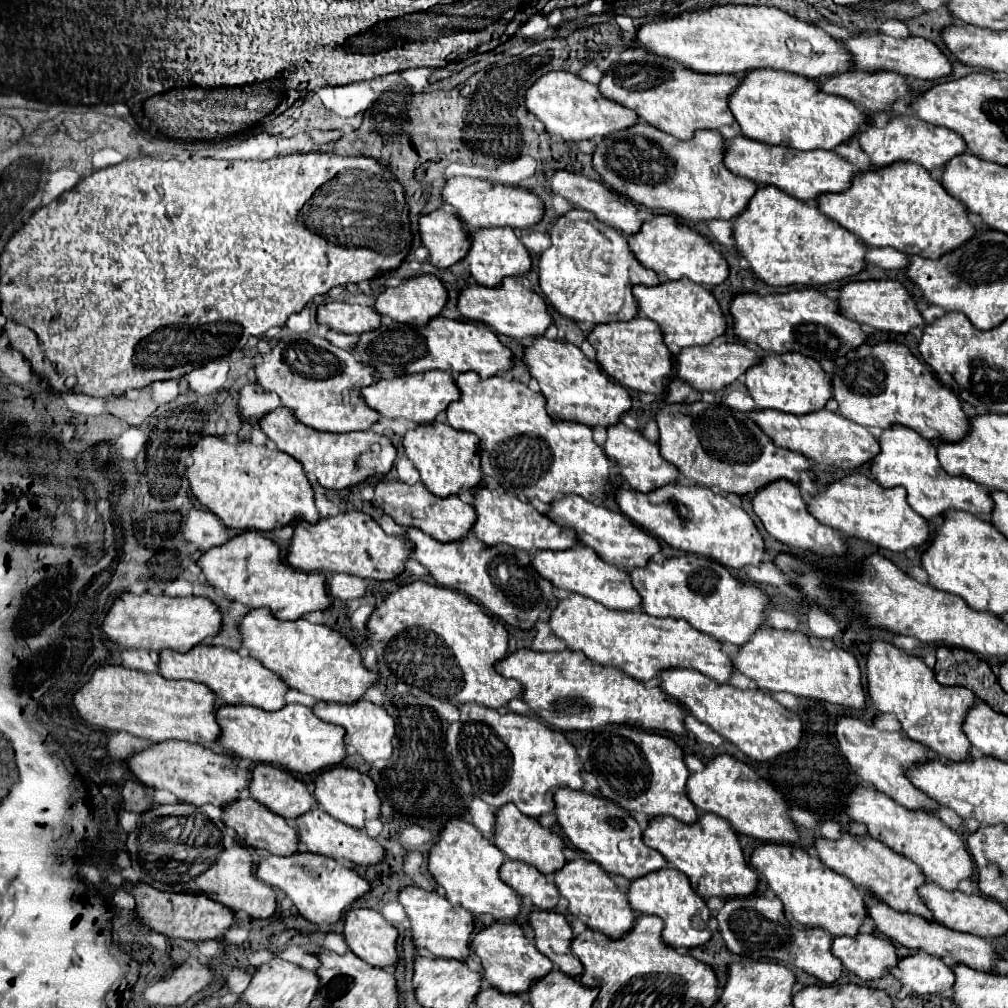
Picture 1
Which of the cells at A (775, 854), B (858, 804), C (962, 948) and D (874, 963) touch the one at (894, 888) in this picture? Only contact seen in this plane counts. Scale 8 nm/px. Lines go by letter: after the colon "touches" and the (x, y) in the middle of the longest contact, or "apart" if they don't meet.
A: touches (838, 873)
B: touches (900, 854)
C: touches (897, 910)
D: apart

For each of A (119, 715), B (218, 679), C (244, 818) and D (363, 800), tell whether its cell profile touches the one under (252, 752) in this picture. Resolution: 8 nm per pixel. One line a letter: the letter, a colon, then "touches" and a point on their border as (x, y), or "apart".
A: touches (218, 722)
B: touches (254, 706)
C: apart
D: touches (329, 769)

